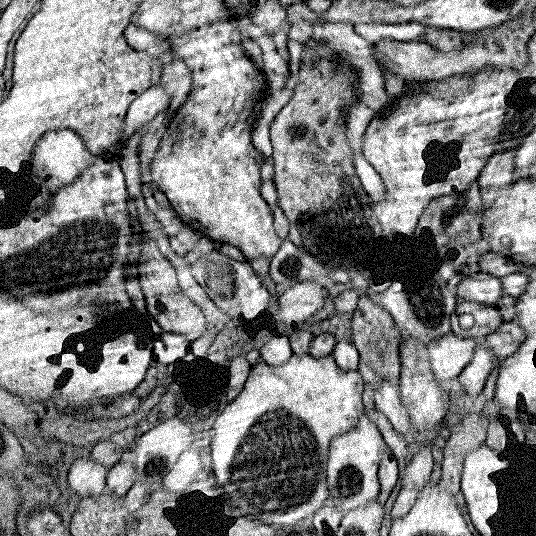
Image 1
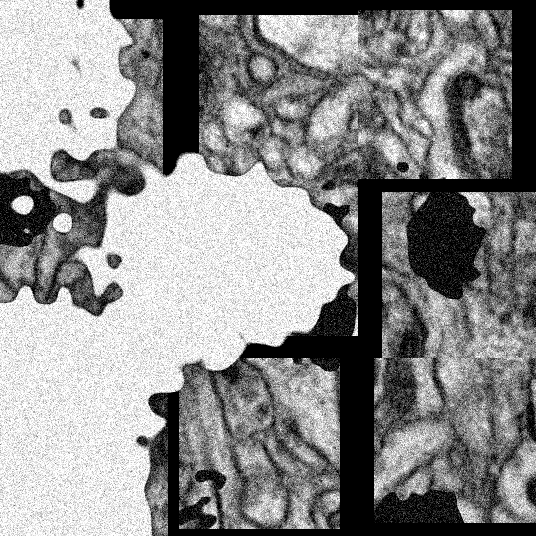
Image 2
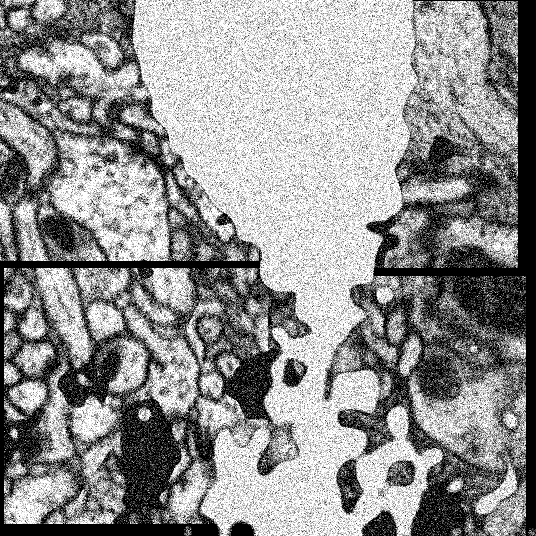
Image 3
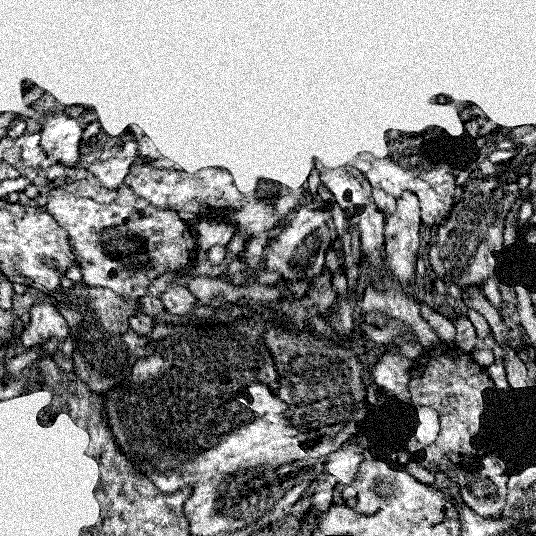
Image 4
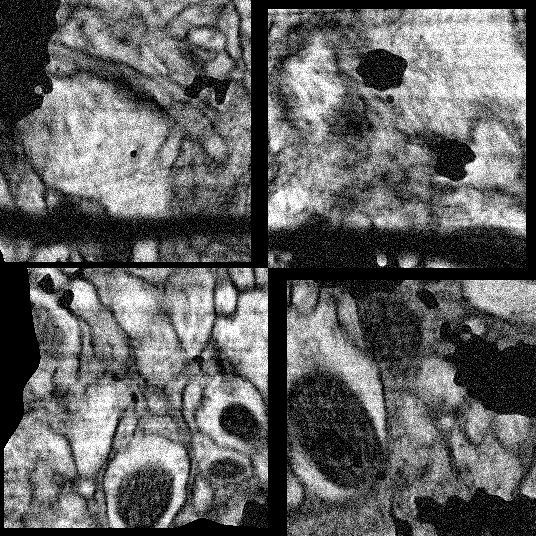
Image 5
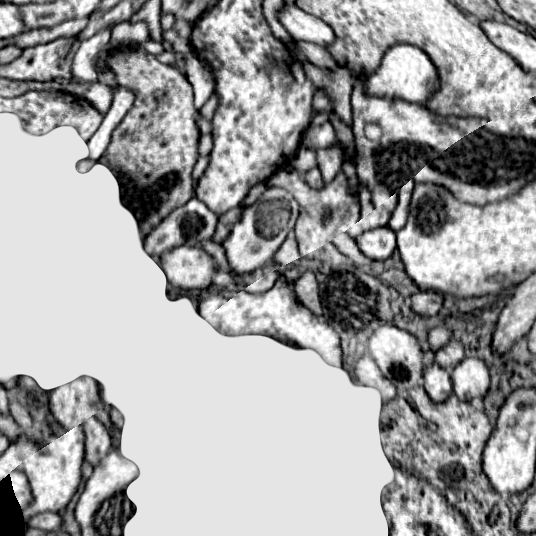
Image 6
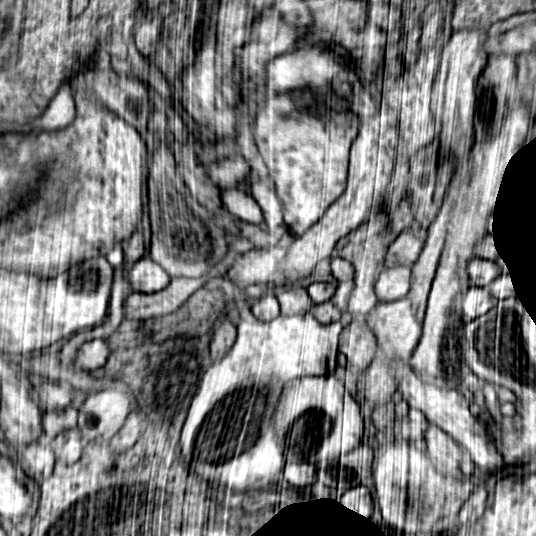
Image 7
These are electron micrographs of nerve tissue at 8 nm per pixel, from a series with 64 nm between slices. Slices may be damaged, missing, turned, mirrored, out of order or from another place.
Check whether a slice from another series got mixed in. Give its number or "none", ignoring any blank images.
4

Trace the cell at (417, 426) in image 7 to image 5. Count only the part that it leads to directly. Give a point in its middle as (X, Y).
(164, 425)

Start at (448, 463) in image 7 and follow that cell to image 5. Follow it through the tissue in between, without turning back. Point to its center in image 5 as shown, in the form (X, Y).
(126, 428)

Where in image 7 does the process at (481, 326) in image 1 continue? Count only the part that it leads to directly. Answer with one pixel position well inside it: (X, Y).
(482, 273)

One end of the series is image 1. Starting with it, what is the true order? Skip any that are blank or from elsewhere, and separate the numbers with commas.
1, 6, 5, 3, 2, 7

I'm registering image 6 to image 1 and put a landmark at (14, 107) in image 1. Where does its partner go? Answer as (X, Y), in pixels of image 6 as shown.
(445, 14)

